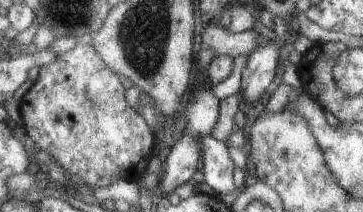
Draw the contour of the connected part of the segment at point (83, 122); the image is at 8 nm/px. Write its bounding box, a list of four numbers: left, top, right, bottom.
[19,44,156,188]

